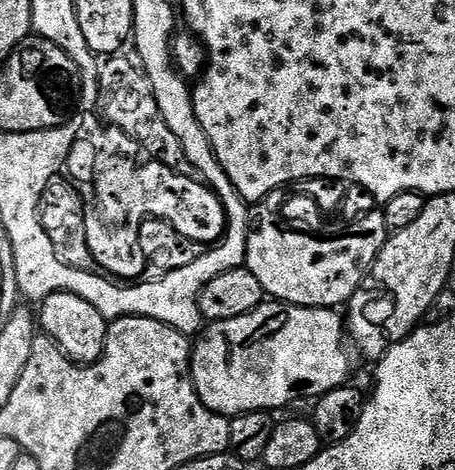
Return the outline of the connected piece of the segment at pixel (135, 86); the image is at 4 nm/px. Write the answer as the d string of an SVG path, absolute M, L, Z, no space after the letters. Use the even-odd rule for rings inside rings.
M115 55L107 58L99 71L99 99L97 112L109 125L119 127L134 142L139 144L141 150L154 159L159 159L163 164L179 172L183 176L197 180L199 173L185 157L181 149L181 143L166 126L166 121L157 108L152 97L152 85L148 81L143 70L134 65L124 55ZM127 97L146 97L138 101L132 101Z

